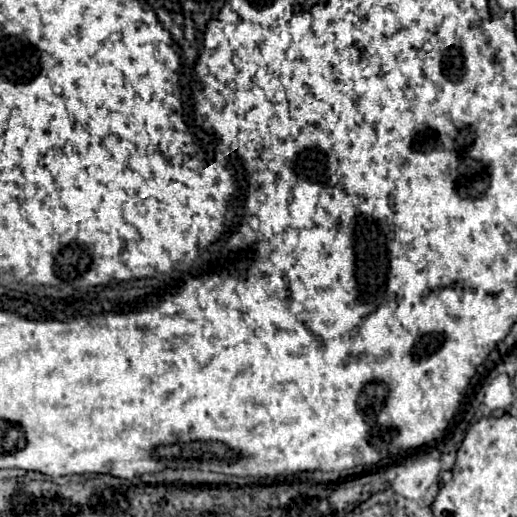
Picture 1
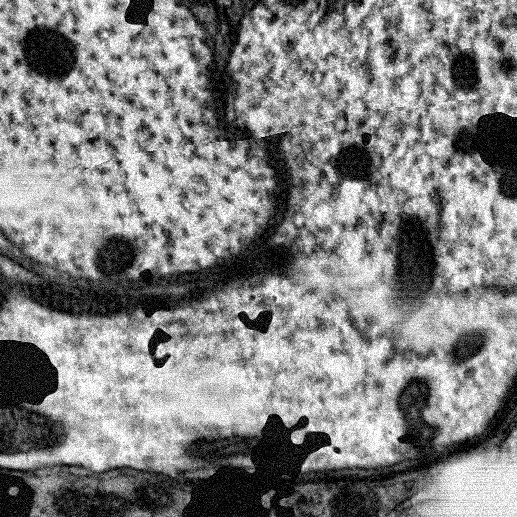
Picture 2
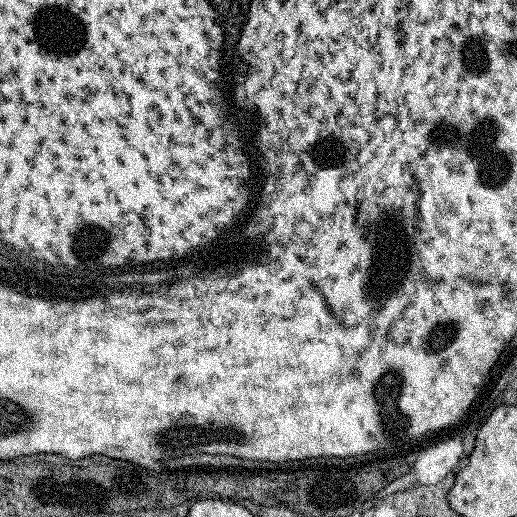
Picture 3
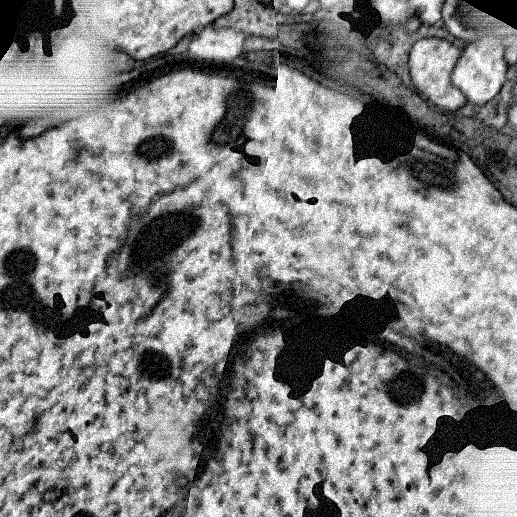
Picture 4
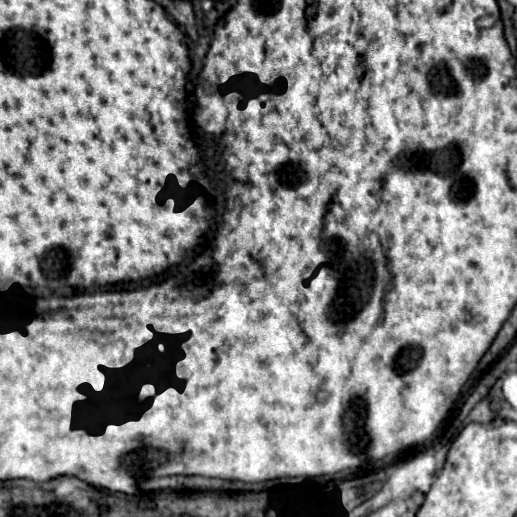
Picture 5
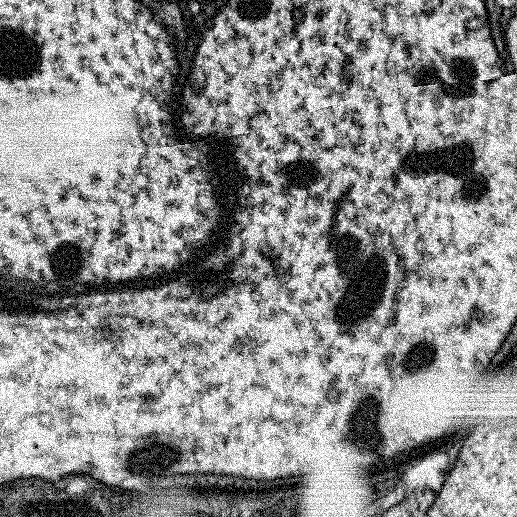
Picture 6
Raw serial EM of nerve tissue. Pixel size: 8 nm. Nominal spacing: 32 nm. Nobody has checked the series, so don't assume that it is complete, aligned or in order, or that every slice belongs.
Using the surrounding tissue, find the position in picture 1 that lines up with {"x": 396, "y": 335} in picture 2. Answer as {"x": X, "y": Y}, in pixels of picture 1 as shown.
{"x": 353, "y": 338}

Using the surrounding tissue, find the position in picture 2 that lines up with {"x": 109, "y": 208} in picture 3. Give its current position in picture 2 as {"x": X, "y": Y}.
{"x": 132, "y": 221}

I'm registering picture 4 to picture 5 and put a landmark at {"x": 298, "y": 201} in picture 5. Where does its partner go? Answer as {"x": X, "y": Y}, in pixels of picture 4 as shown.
{"x": 166, "y": 339}

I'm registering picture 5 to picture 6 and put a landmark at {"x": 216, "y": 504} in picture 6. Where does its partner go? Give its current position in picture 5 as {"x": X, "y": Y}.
{"x": 204, "y": 506}

